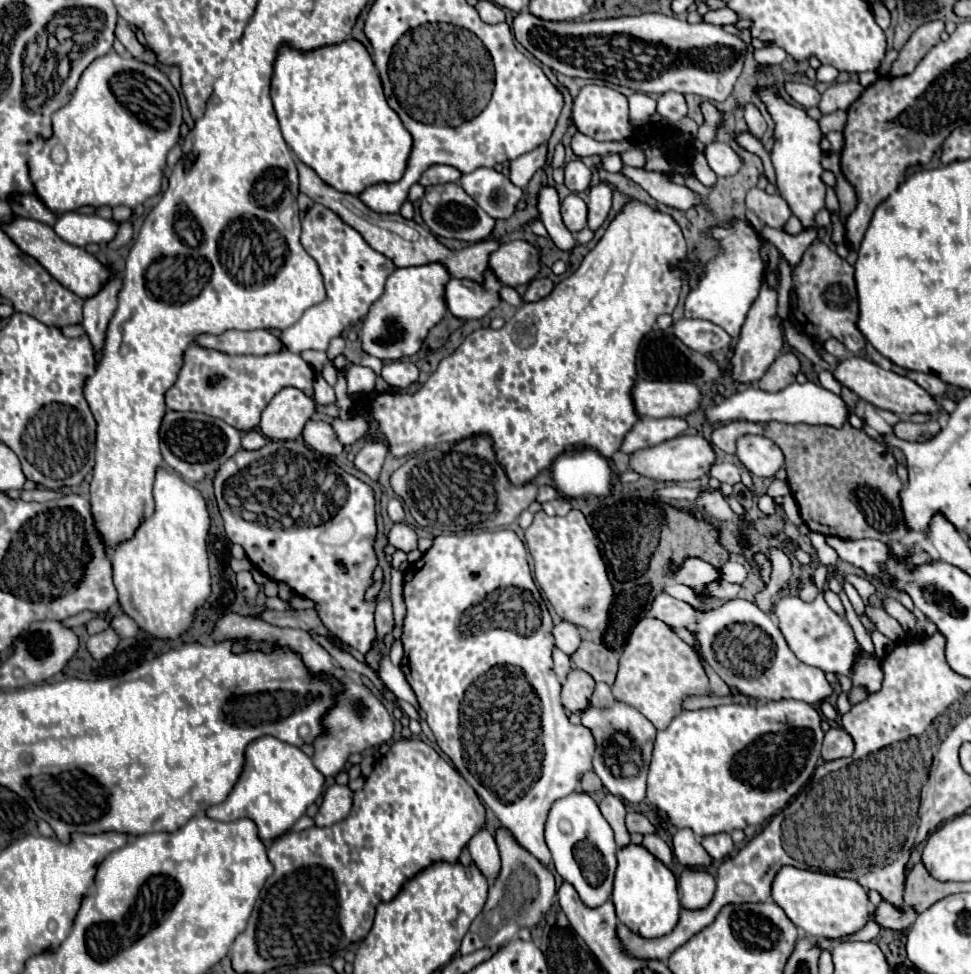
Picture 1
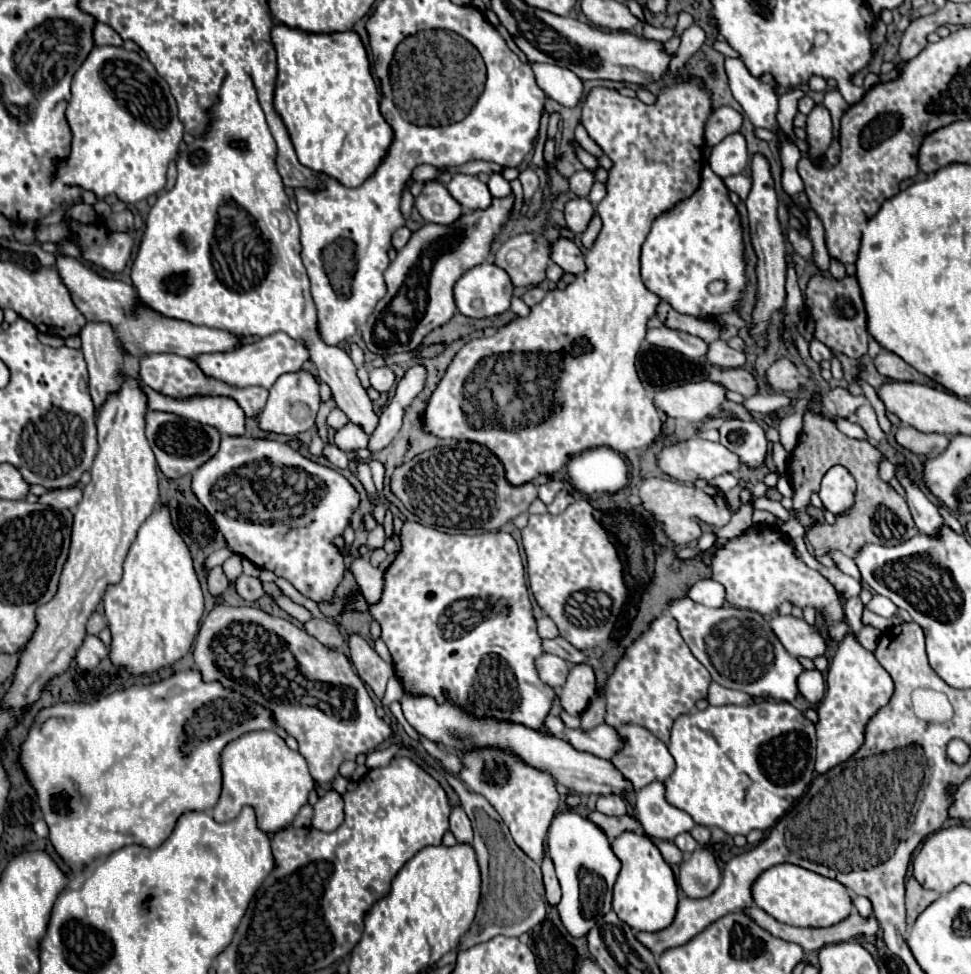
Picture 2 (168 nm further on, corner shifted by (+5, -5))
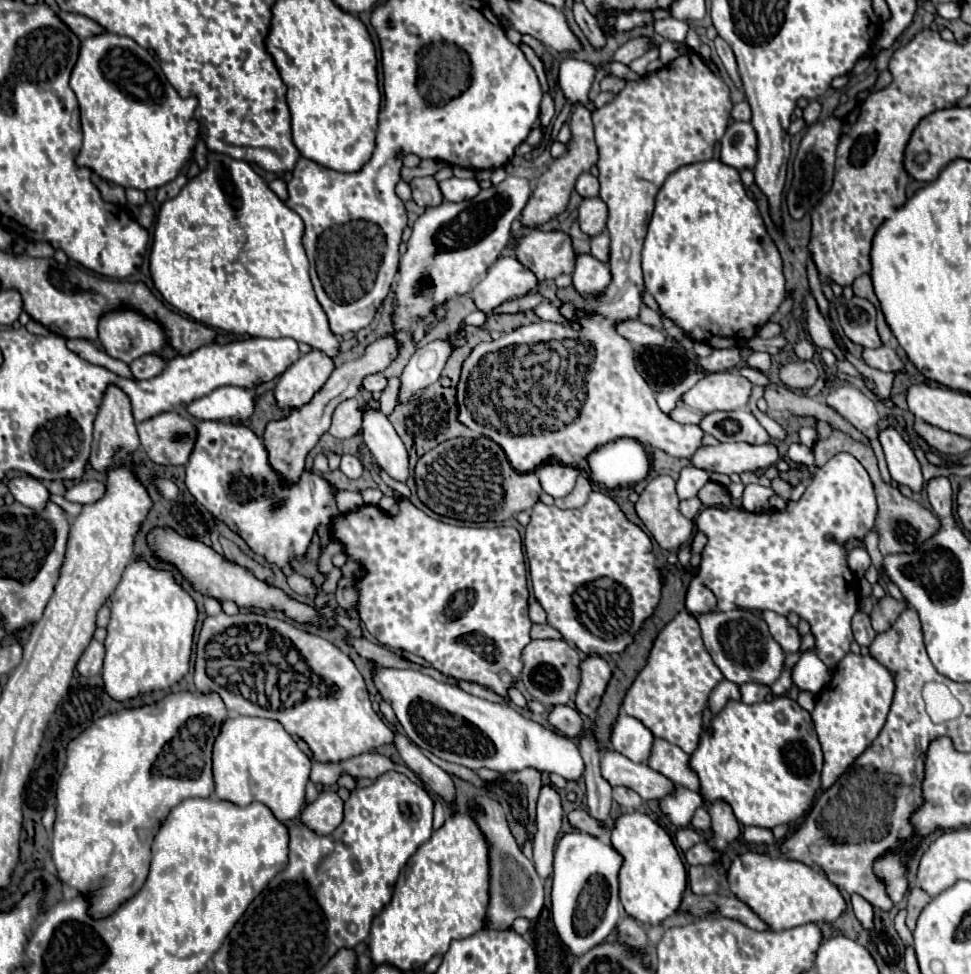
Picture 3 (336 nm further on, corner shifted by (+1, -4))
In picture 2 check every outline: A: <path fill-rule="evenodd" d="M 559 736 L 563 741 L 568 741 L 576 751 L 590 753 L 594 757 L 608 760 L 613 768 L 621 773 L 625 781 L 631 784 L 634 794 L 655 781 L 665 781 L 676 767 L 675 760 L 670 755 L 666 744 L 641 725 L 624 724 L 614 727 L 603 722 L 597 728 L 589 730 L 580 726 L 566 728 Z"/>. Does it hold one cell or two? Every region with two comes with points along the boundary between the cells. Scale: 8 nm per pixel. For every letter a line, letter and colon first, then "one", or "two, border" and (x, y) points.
A: two, border (616, 727), (615, 731), (622, 742), (608, 760)

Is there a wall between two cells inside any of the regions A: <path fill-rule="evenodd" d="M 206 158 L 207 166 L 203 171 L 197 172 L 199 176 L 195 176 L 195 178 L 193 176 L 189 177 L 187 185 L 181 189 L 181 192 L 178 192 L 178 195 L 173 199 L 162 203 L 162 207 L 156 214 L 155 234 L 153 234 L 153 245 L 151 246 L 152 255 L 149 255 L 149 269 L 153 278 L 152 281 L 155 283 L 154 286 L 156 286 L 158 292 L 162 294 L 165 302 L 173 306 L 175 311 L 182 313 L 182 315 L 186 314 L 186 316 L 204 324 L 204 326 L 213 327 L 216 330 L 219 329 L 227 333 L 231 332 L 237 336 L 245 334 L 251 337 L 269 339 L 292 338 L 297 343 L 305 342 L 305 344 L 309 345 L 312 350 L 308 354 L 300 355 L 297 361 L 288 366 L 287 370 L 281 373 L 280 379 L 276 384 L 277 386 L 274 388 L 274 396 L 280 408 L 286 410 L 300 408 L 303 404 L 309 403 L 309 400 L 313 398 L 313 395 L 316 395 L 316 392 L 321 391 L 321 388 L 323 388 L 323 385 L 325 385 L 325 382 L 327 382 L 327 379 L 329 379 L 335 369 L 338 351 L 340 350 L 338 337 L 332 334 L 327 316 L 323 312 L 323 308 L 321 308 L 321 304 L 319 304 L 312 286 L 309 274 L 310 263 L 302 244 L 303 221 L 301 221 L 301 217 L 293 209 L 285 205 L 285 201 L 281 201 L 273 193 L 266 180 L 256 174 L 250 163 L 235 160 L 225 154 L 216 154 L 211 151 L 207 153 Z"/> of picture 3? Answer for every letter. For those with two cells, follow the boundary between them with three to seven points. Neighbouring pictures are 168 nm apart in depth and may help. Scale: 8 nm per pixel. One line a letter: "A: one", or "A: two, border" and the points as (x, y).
A: two, border (312, 349), (322, 350), (336, 360)

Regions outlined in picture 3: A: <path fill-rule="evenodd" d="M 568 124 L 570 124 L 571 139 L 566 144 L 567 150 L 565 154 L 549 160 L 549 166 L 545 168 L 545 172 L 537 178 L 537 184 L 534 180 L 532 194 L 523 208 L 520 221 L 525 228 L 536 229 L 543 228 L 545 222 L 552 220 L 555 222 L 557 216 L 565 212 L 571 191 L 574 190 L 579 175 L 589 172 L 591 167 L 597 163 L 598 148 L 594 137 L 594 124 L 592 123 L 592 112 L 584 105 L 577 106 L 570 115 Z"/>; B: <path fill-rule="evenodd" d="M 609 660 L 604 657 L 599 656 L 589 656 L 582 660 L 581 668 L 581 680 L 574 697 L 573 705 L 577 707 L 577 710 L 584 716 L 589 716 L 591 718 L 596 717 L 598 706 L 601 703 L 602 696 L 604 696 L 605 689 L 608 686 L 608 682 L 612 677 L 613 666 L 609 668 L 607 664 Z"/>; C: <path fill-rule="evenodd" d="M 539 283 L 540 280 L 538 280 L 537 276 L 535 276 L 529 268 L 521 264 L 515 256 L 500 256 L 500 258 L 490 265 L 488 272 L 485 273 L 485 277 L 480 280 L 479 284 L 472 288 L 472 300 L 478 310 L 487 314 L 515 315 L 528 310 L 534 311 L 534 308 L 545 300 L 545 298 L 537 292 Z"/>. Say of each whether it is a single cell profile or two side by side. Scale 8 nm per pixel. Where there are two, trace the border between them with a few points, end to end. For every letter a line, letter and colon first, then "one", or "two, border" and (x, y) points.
A: one
B: one
C: two, border (536, 291), (529, 291), (519, 297), (507, 299), (497, 305), (492, 312)

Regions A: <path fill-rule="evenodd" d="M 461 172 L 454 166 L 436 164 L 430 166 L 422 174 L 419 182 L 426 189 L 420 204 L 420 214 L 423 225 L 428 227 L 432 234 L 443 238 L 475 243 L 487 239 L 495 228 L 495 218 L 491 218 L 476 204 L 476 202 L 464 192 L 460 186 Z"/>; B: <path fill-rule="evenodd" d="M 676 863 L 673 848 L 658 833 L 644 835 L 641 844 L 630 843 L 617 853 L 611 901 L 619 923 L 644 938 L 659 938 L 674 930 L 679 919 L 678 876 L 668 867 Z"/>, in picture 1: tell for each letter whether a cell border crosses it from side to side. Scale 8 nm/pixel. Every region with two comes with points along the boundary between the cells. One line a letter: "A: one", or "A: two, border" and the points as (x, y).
A: two, border (458, 182), (435, 183), (425, 187)
B: two, border (640, 845), (643, 845), (653, 853), (667, 867)

